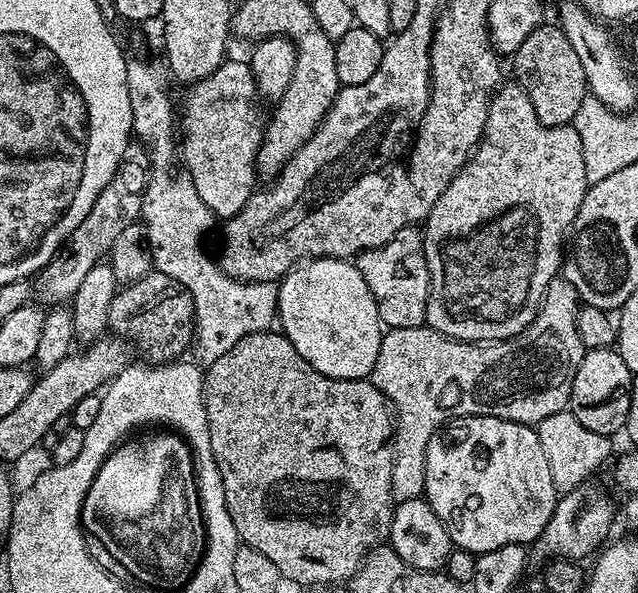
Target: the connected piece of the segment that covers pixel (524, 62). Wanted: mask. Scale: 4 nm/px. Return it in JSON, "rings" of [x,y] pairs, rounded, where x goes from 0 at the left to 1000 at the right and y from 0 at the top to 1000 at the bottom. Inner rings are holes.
{"rings":[[[853,37],[835,49],[829,64],[823,64],[806,88],[806,133],[820,147],[823,159],[829,159],[829,172],[835,172],[842,199],[848,199],[854,212],[879,212],[900,204],[904,185],[911,185],[911,172],[923,160],[923,150],[911,98],[904,98],[881,47],[864,40]]]}

